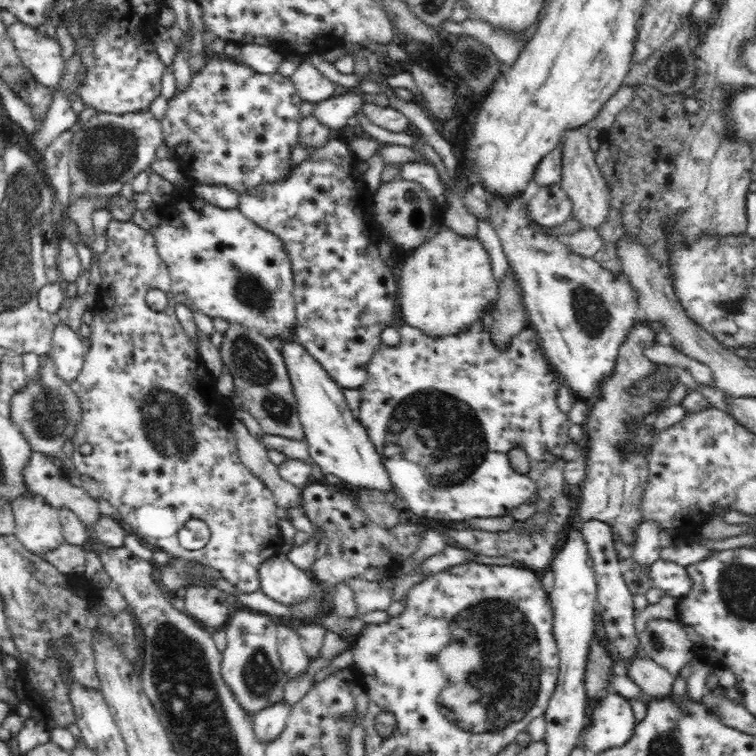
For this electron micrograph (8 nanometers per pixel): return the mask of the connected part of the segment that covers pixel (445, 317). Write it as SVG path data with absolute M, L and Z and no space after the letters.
M445 227L441 232L438 232L434 238L430 238L423 245L414 249L414 252L404 262L402 262L402 265L398 266L397 285L397 300L400 301L400 310L402 311L402 318L405 324L416 327L420 329L420 331L424 331L424 333L430 335L430 337L460 334L465 331L466 328L469 328L470 324L481 320L480 316L482 315L482 310L484 310L492 300L496 299L496 296L498 296L498 288L500 287L494 279L494 275L492 275L492 264L488 257L488 252L484 249L484 246L480 243L478 238L463 238L448 227Z

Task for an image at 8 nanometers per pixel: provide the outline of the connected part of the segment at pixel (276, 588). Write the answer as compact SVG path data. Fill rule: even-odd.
M278 553L266 560L260 570L261 591L272 600L286 606L300 604L308 598L322 596L318 581L304 569L297 568L287 557Z

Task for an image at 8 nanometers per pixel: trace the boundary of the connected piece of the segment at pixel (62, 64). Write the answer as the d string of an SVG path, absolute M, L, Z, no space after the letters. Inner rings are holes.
M7 20L6 31L23 66L34 75L40 85L55 89L66 70L66 60L62 55L60 43L20 21Z

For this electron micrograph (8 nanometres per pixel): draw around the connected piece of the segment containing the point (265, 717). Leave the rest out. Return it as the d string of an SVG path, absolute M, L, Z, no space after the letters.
M284 700L276 702L272 706L266 706L266 709L253 718L254 735L258 741L271 741L277 739L283 728L289 720L291 714L291 705Z

